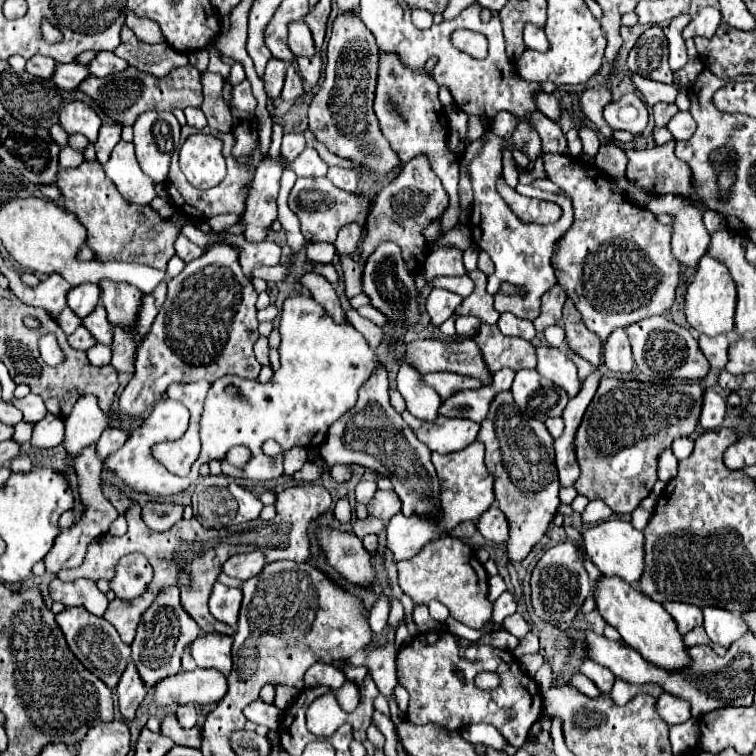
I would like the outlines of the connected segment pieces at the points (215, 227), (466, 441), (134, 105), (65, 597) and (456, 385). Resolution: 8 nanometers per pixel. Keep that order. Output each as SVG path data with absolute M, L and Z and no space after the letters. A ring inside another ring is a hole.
M222 214L208 219L208 224L213 231L219 232L238 224L239 221L239 214Z
M408 411L402 413L408 427L414 431L414 435L428 445L430 451L436 453L454 453L462 447L468 447L476 435L480 425L474 421L462 421L462 419L448 419L438 417L436 421L420 421L412 417Z
M192 65L178 67L170 71L166 77L154 77L150 73L142 73L134 67L128 67L122 73L108 75L108 77L86 77L78 91L90 95L108 117L122 125L134 125L136 117L144 111L172 111L172 109L186 109L186 107L200 107L202 105L202 83L200 71Z
M54 579L50 583L50 597L64 603L66 607L84 607L96 617L102 617L108 607L106 595L90 579L76 579L72 583Z
M432 373L424 377L428 385L432 385L440 397L450 397L458 393L460 389L478 389L482 383L478 379L466 377L466 375L456 375L456 373Z

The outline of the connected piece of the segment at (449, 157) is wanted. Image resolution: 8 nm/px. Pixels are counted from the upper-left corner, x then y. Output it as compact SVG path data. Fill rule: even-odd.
M394 53L380 55L378 65L378 81L376 81L376 93L374 93L374 113L380 121L380 129L384 137L390 141L392 149L402 157L404 163L408 163L418 153L426 153L434 165L434 171L438 173L448 197L450 205L442 215L442 229L444 233L450 231L458 223L460 207L458 207L458 157L454 153L448 153L446 149L446 133L448 123L444 109L438 101L438 85L430 81L430 77L422 77L422 73L410 73L404 65L400 65L398 57Z

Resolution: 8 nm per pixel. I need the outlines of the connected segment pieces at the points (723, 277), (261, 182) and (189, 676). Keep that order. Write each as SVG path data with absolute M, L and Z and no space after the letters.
M704 255L702 261L698 263L694 281L688 285L688 293L686 293L686 319L688 323L708 335L720 335L720 333L728 333L734 329L734 311L736 311L736 283L730 277L728 267L718 261L716 257Z
M280 155L278 161L272 157L262 159L254 173L252 189L246 201L246 211L242 213L244 237L250 241L264 241L268 235L270 223L276 219L276 197L280 191L280 177L284 171L286 159Z
M194 669L190 673L178 673L174 677L166 677L154 687L154 701L158 707L166 705L208 705L218 703L226 691L228 681L216 669Z

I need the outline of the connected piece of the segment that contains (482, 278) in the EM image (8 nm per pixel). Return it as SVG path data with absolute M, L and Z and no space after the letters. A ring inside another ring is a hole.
M478 269L468 275L476 287L474 287L474 293L468 299L464 299L464 303L458 307L458 315L476 315L484 323L494 325L498 321L500 313L492 307L492 297L486 293L486 275Z

